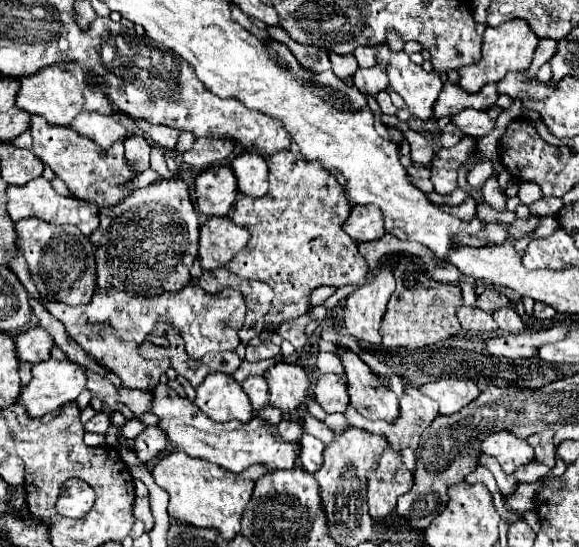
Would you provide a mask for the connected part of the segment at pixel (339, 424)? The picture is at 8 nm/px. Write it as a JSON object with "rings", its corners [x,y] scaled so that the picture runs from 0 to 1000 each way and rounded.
{"rings":[[[592,755],[566,757],[560,773],[577,790],[589,790],[599,781],[598,764]]]}

